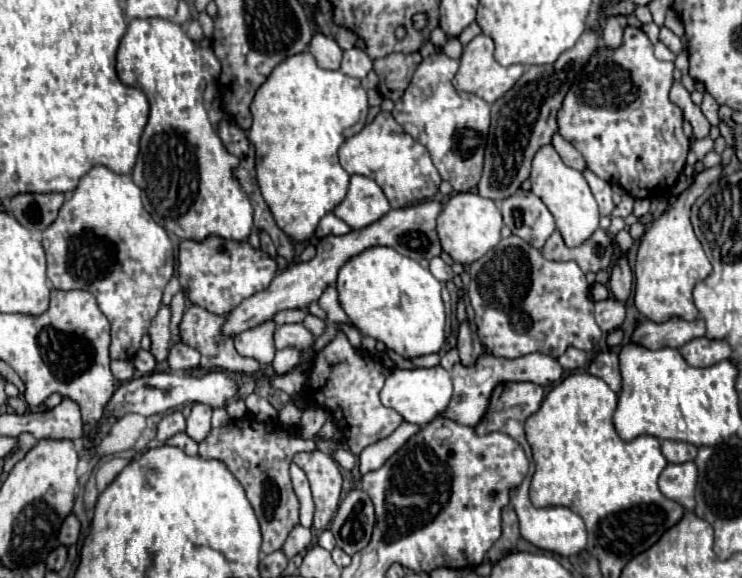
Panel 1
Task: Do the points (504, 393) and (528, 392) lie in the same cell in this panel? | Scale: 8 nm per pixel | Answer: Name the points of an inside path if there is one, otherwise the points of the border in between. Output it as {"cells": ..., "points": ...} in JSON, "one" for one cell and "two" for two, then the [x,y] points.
{"cells":"one","points":[[518,400]]}

